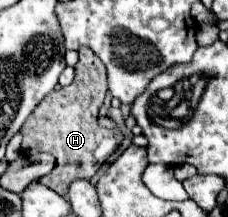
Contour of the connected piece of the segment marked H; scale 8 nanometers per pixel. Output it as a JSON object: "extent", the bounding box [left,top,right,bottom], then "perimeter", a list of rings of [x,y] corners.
{"extent":[22,49,122,195],"perimeter":[[[80,49],[80,61],[76,63],[76,79],[72,85],[62,87],[46,95],[42,105],[34,109],[22,127],[22,153],[34,155],[48,151],[56,157],[56,169],[42,177],[42,183],[54,189],[58,195],[66,195],[68,185],[76,179],[92,179],[100,165],[122,143],[118,129],[104,129],[96,123],[98,111],[106,97],[106,69],[98,61],[92,49]]]}

